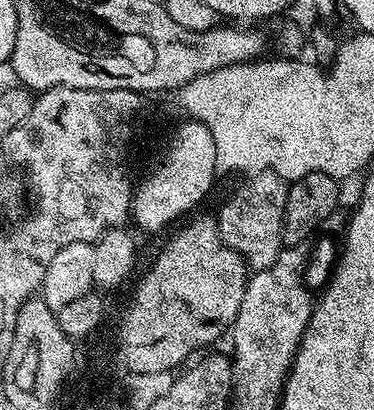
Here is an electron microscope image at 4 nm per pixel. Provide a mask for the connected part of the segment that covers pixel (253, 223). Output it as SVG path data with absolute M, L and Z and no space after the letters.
M262 172L251 177L249 184L244 184L224 205L220 208L218 223L220 225L220 237L230 250L234 250L241 256L252 272L266 270L278 258L282 251L284 239L282 238L282 222L286 210L286 198L288 197L289 181L283 180L276 172Z

